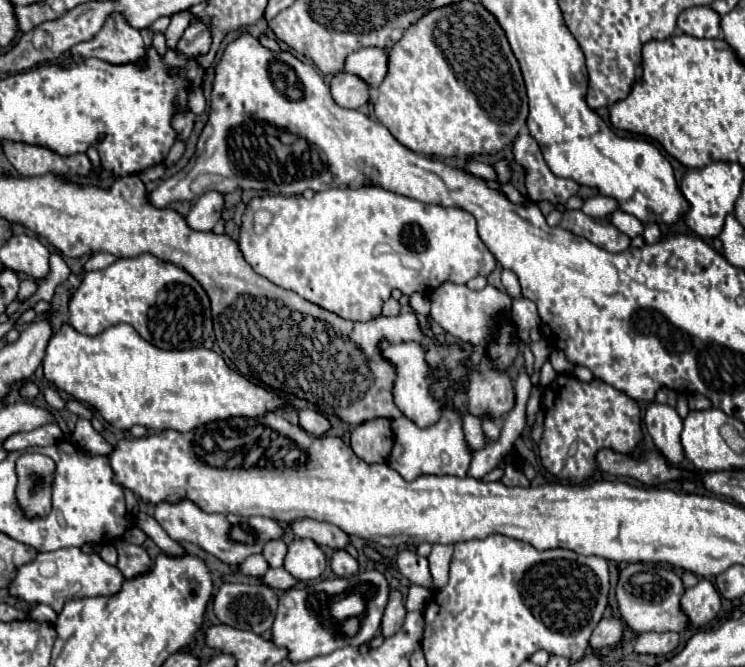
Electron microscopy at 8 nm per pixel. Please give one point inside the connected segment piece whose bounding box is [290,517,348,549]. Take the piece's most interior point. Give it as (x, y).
(323, 533)

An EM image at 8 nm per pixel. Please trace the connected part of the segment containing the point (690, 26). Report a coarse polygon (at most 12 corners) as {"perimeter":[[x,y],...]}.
{"perimeter":[[708,5],[680,13],[678,27],[700,39],[720,35],[720,15]]}

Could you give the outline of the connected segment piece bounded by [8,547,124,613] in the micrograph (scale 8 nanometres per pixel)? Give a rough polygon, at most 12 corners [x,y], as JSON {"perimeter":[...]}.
{"perimeter":[[78,547],[16,567],[8,593],[58,613],[74,583],[112,597],[124,577]]}

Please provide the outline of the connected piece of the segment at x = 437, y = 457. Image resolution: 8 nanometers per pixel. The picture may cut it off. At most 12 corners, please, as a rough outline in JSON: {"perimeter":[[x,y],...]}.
{"perimeter":[[462,415],[392,421],[388,465],[404,479],[468,473]]}

